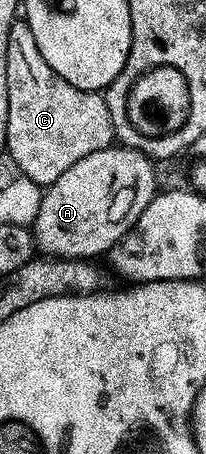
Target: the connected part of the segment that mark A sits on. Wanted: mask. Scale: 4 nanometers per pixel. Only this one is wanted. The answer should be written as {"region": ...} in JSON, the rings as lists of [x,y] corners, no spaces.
{"region":[[[112,146],[110,148],[102,148],[101,150],[93,150],[93,154],[85,154],[85,158],[77,158],[77,162],[73,162],[73,166],[69,166],[69,170],[65,170],[65,174],[61,174],[61,178],[57,178],[57,182],[46,185],[43,197],[41,198],[41,206],[37,210],[37,218],[33,225],[33,244],[36,249],[39,248],[44,257],[54,258],[56,260],[83,260],[86,258],[99,258],[102,254],[110,253],[111,247],[128,232],[133,225],[139,221],[139,216],[145,210],[145,206],[156,196],[157,187],[155,188],[155,168],[146,156],[142,156],[134,148],[125,148],[122,146]]]}

